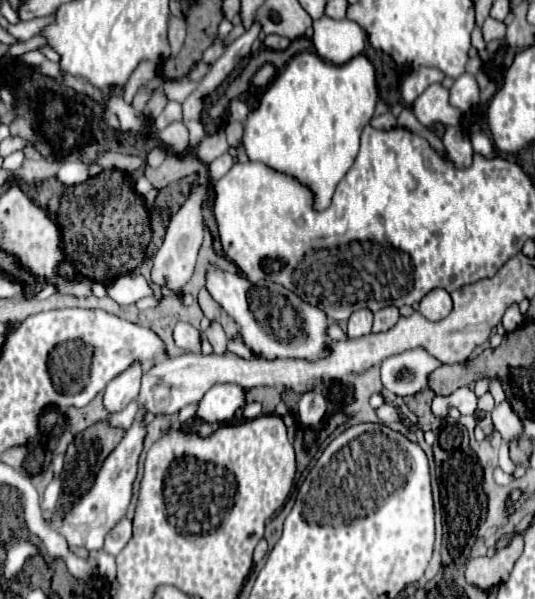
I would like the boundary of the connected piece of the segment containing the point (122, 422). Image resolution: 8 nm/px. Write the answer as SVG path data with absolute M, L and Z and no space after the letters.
M133 399L133 401L123 409L123 411L109 415L109 417L107 417L107 421L109 421L111 425L115 425L115 427L129 429L129 427L131 427L131 423L133 423L133 417L135 417L135 413L137 413L137 409L139 409L139 403Z

